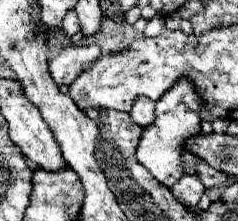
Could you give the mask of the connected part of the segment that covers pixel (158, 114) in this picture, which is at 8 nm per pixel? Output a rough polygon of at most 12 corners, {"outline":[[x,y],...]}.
{"outline":[[179,78],[157,102],[137,160],[165,186],[185,174],[203,98]]}

